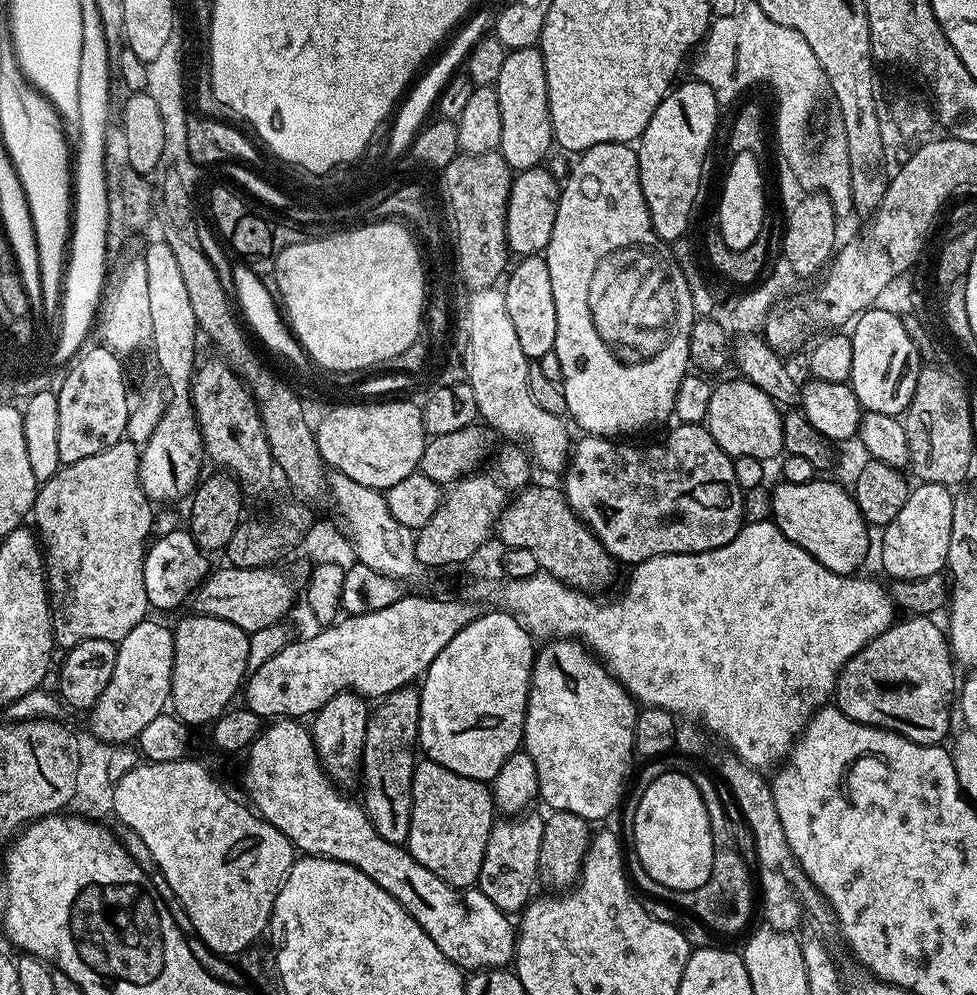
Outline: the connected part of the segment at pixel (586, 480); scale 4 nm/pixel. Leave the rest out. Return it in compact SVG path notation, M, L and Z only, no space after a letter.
M677 423L675 427L670 429L661 440L654 441L653 444L628 444L625 448L620 445L623 443L619 439L584 434L575 441L569 455L567 465L562 473L564 497L568 499L568 504L574 510L574 514L578 519L599 538L604 549L612 555L612 559L621 565L635 566L655 556L714 550L718 546L726 546L726 542L730 542L740 533L744 520L744 494L738 486L738 478L734 478L733 457L724 453L722 446L718 446L718 442L714 442L714 438L708 433L708 429L704 424Z

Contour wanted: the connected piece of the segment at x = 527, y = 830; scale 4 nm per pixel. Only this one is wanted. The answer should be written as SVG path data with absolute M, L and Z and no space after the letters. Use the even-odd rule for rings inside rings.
M512 814L507 818L497 819L492 826L492 833L486 842L486 854L482 858L482 870L478 887L498 910L505 914L519 913L533 899L532 883L538 880L540 867L538 854L542 846L544 816L529 814Z

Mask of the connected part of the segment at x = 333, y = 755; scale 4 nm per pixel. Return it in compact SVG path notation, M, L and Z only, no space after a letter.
M345 690L334 694L334 698L327 700L311 717L310 731L316 752L320 755L320 764L337 785L345 786L355 776L357 779L361 771L369 715L369 701L351 690Z

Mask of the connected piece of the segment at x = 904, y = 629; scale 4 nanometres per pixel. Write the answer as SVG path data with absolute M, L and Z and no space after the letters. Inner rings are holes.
M909 615L904 619L893 623L891 628L887 628L881 636L876 636L864 649L846 661L840 677L836 679L834 704L854 722L896 732L916 744L936 746L943 741L940 739L947 734L952 724L954 693L958 688L958 678L956 680L952 673L954 657L948 647L945 629L941 625L939 628L932 616Z

